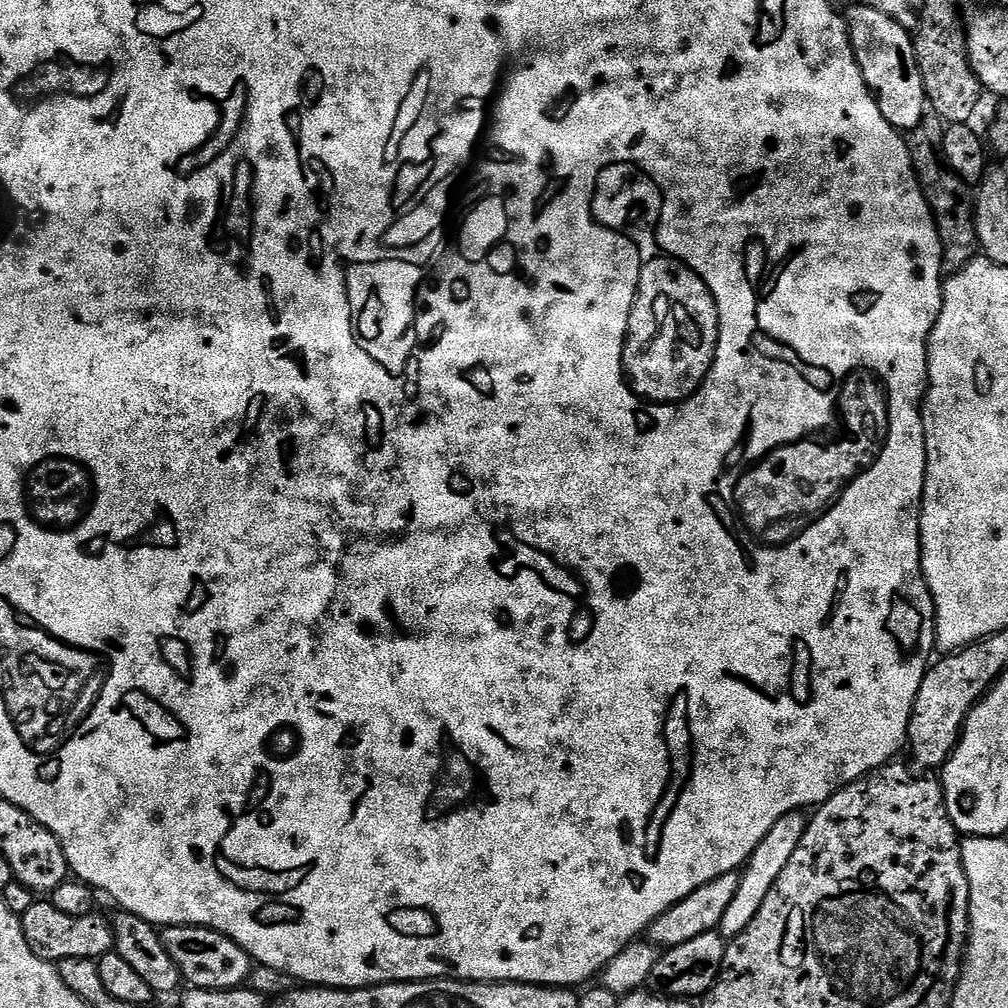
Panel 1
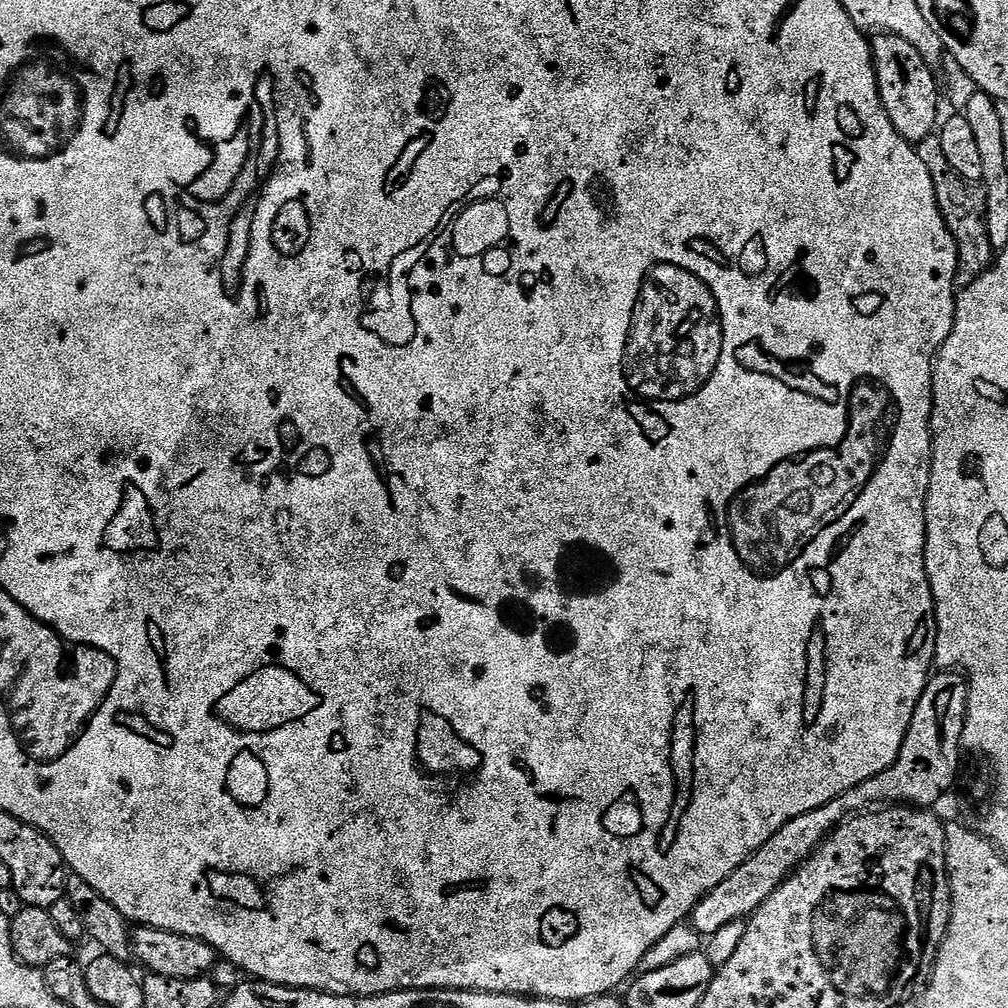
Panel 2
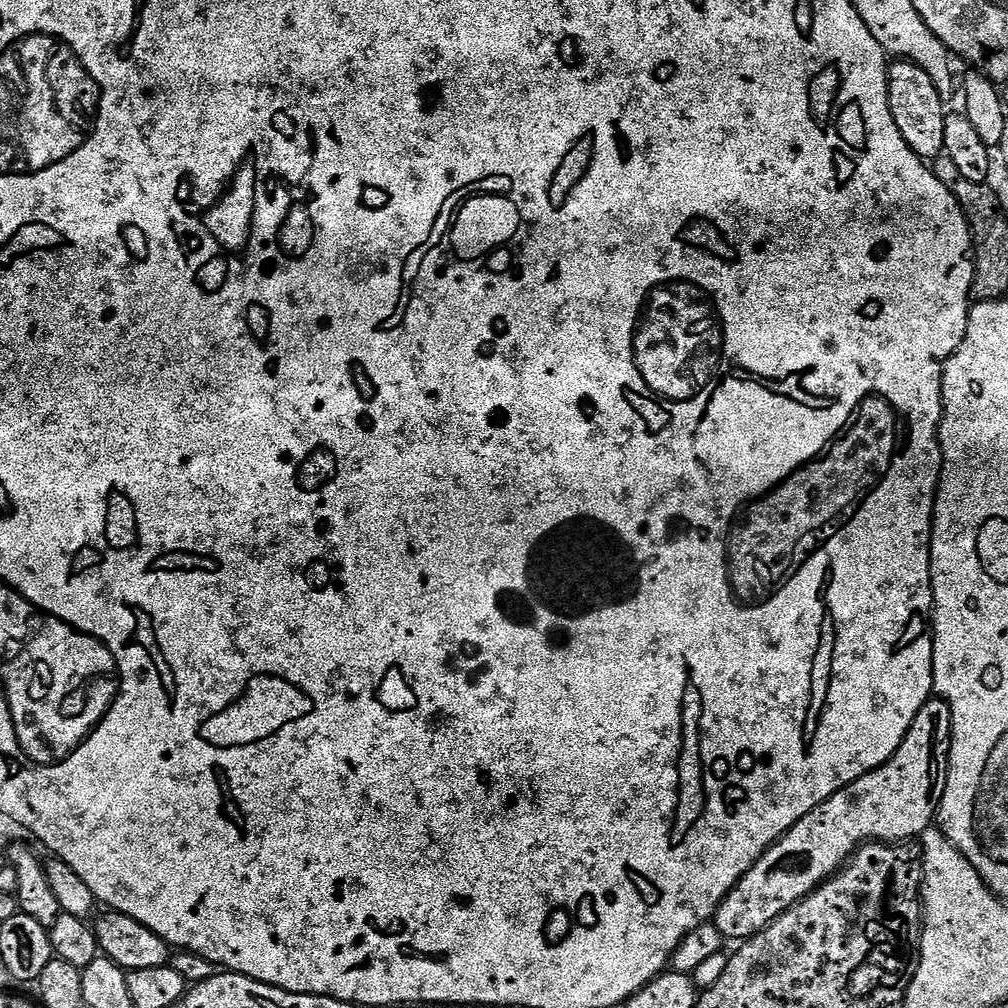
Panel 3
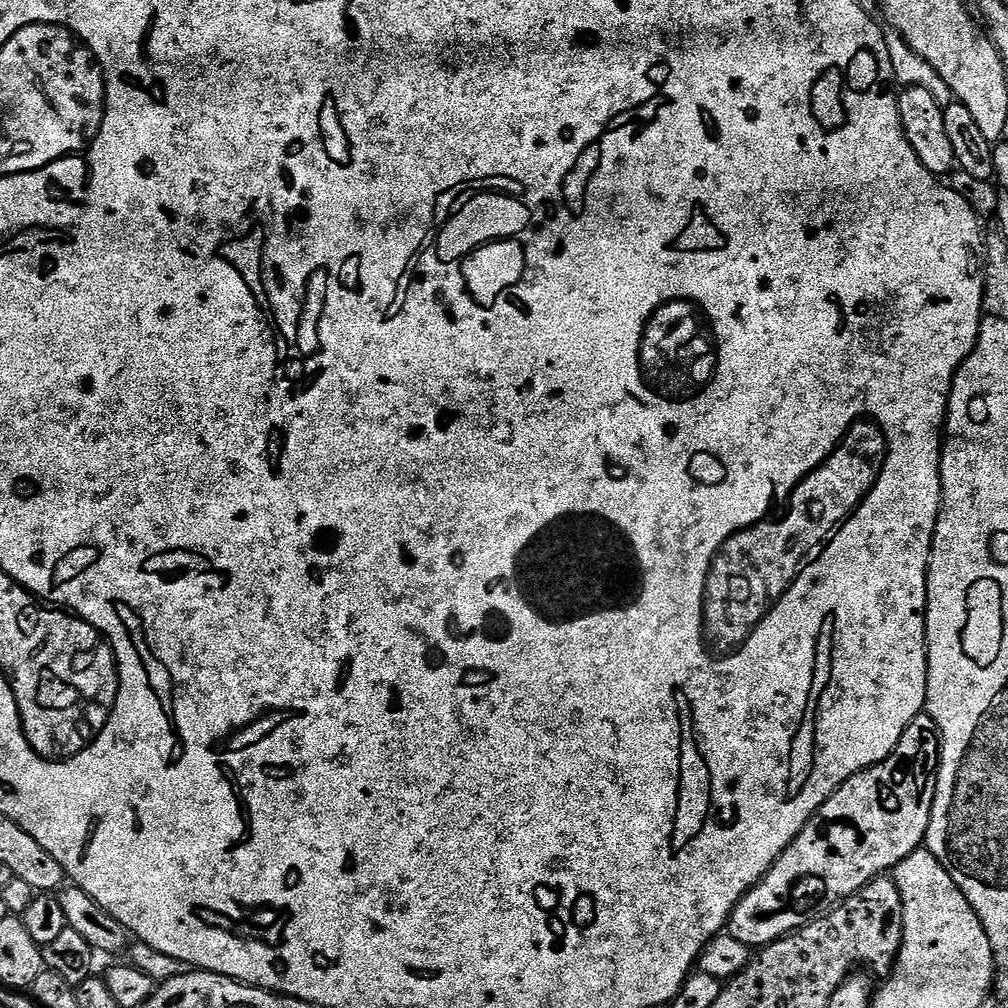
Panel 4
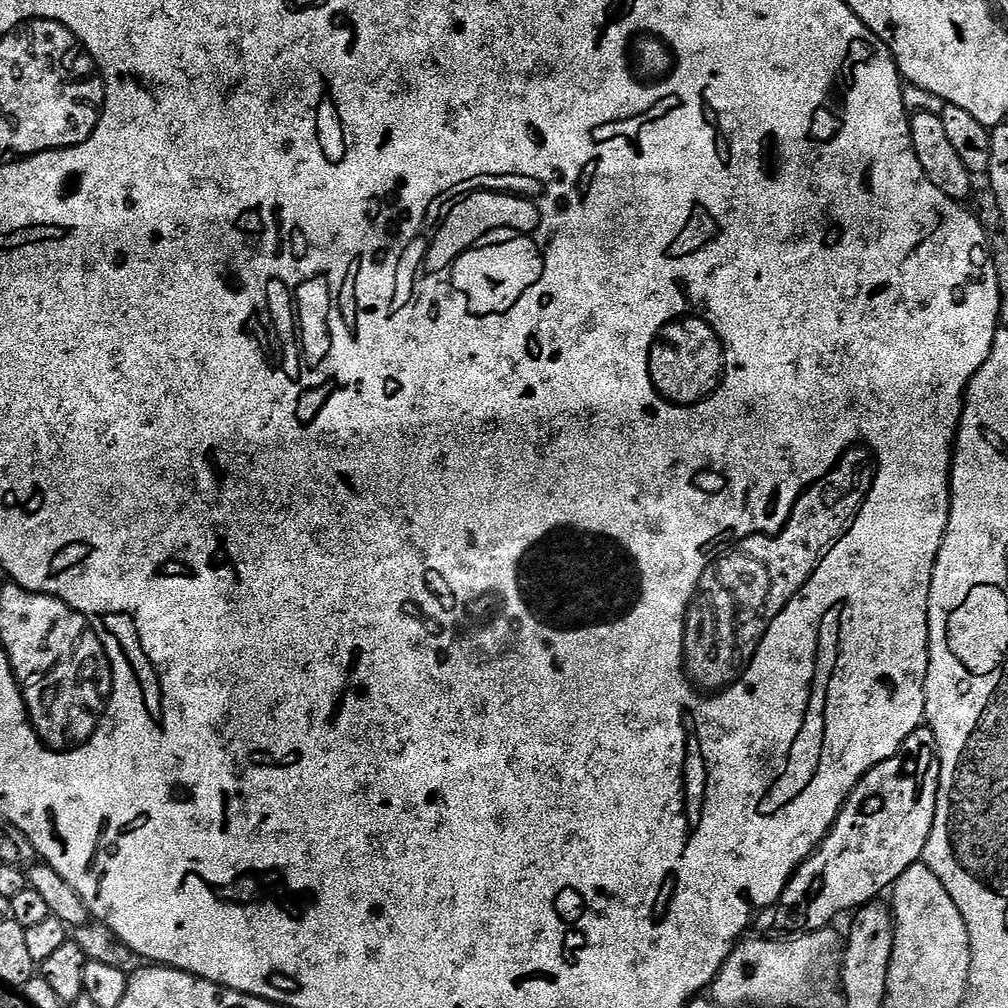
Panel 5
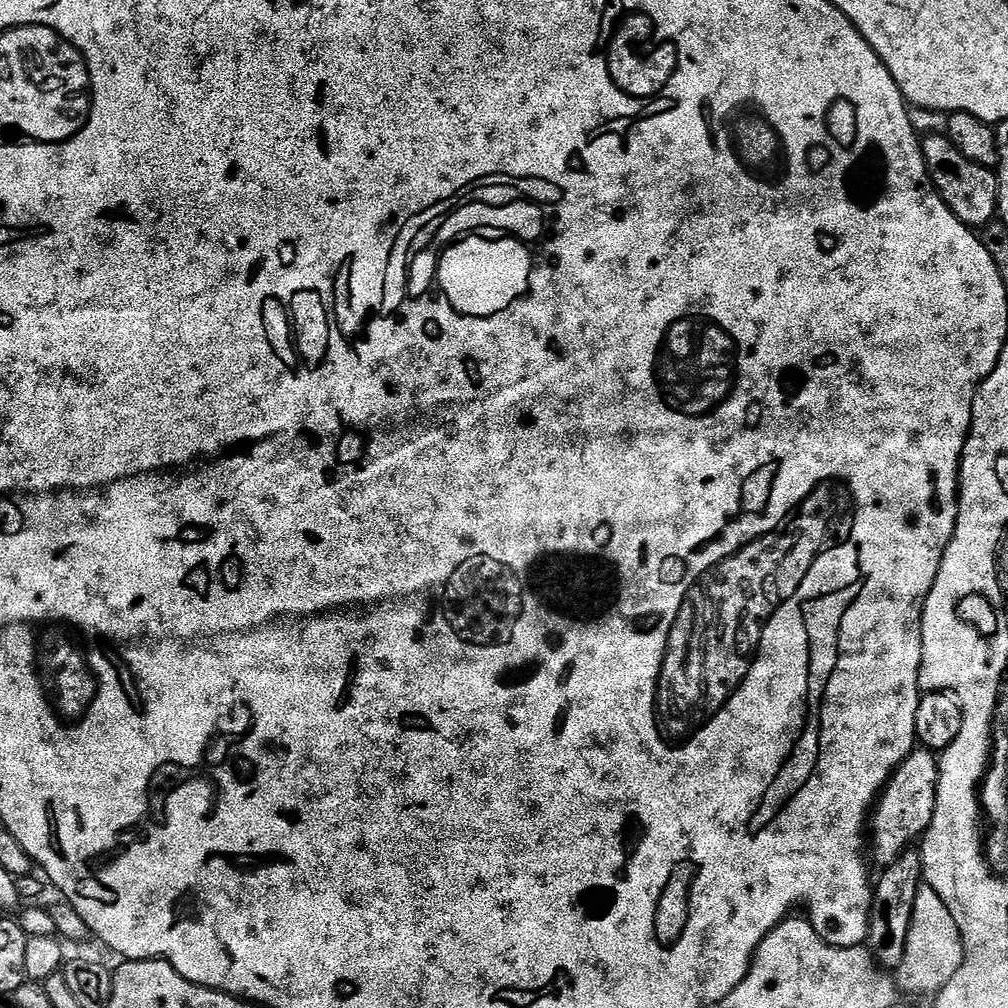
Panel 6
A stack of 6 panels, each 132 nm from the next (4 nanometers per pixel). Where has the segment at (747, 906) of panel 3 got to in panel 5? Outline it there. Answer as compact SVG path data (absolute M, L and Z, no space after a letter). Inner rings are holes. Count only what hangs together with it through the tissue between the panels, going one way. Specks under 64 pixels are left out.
M921 726L906 738L898 755L860 779L824 841L792 875L779 907L768 914L773 916L763 917L765 926L776 927L780 934L818 932L829 927L839 912L851 913L883 897L910 866L921 863L934 826L939 789L938 738L931 728Z

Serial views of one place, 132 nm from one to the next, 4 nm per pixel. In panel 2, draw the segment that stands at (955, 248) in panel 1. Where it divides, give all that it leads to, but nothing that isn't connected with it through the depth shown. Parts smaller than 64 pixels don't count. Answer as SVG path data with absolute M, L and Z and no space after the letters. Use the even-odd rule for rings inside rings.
M933 134L920 143L918 151L926 170L930 170L930 182L934 182L934 194L938 202L938 210L958 246L958 270L956 271L957 289L970 286L992 265L994 249L990 242L990 234L986 234L986 198L985 185L962 178L946 162L946 154L942 150L939 135Z

